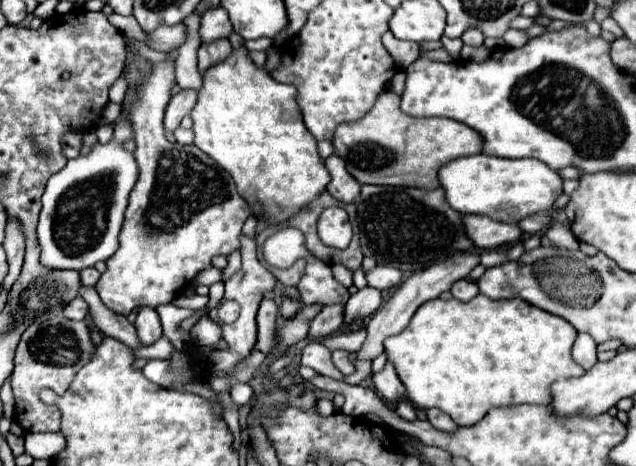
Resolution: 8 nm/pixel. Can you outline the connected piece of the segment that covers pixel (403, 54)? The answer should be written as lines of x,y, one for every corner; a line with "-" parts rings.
385,32
383,44
385,44
385,48
393,54
393,60
397,62
397,66
403,66
403,68
407,68
407,66
409,66
415,58
419,58
419,54
421,54
419,44
395,40
391,32

